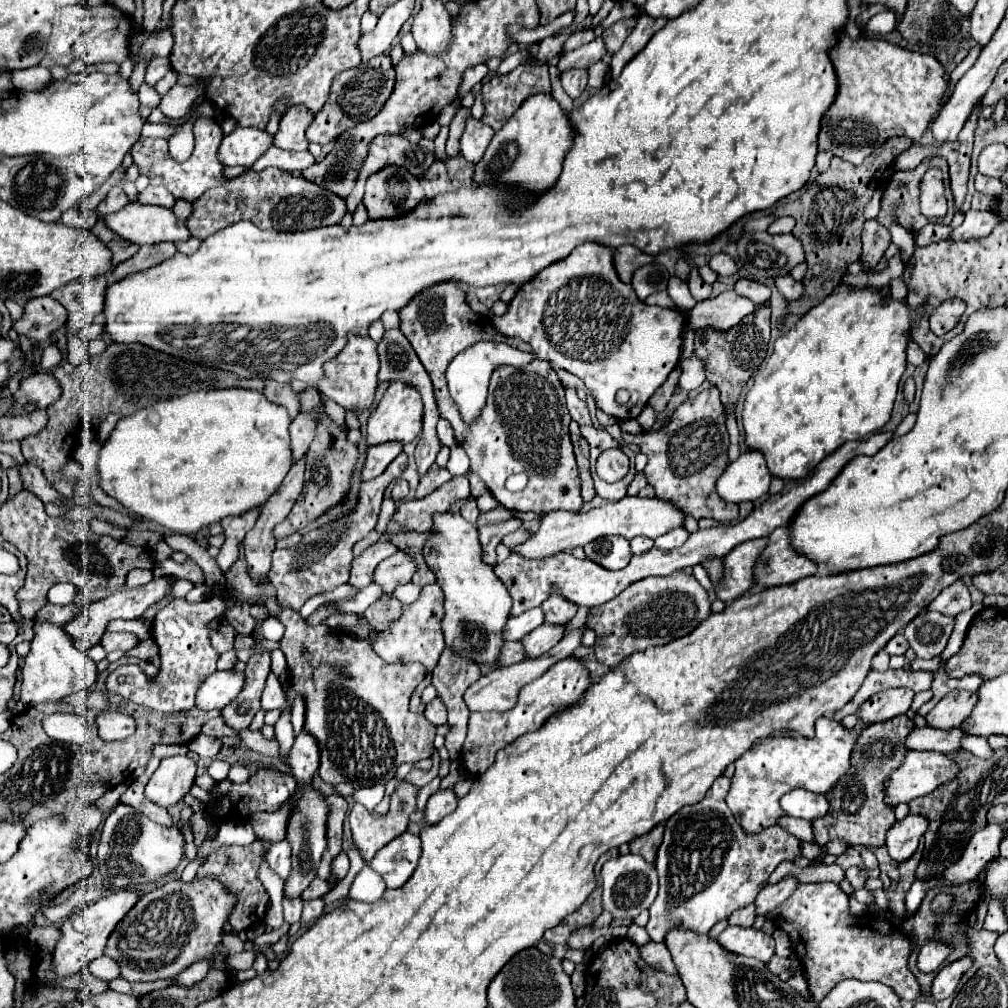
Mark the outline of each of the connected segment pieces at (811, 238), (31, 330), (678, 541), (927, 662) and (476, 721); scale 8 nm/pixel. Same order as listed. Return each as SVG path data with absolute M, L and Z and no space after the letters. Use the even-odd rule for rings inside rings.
M832 159L830 169L820 173L796 201L790 201L778 209L784 211L784 215L792 215L796 219L792 235L800 239L808 263L808 273L802 279L804 295L796 301L788 301L790 315L804 315L814 305L818 305L836 285L840 285L848 265L860 259L860 233L866 221L864 209L874 195L878 169L880 163L864 163L860 167L854 167L850 163L844 163L842 159Z
M50 295L36 297L34 301L28 301L24 305L24 317L14 323L14 329L28 339L40 343L46 341L54 331L64 327L66 317L66 309Z
M674 529L672 533L666 533L664 537L658 537L654 547L662 549L662 551L672 551L672 549L684 545L686 539L688 539L688 531L686 529Z
M940 655L932 657L932 659L914 659L912 669L924 669L924 671L936 671L940 667Z
M568 657L552 665L542 677L530 681L520 689L518 703L510 711L490 711L490 713L470 713L468 721L468 737L464 741L462 749L462 763L464 769L472 775L482 775L490 765L496 761L496 753L514 743L518 737L530 731L538 731L550 717L562 713L564 709L570 709L572 705L578 703L578 699L584 697L584 693L592 685L590 671L582 665L582 659L578 657Z

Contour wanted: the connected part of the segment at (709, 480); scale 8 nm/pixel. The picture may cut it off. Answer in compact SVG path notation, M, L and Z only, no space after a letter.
M710 387L698 393L694 399L684 401L674 411L674 417L666 427L637 435L621 431L621 435L626 443L638 445L640 451L648 455L644 475L656 489L656 497L674 501L694 519L712 517L718 523L734 523L738 519L738 505L730 505L718 499L714 489L716 479L728 465L726 413L720 401L720 391L716 387Z

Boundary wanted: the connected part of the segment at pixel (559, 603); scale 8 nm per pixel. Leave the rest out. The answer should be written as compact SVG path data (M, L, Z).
M550 593L550 597L542 603L542 611L546 615L546 623L554 623L554 625L564 625L568 623L574 615L576 615L576 605L570 605L570 601L566 601L566 597L558 597L558 593Z

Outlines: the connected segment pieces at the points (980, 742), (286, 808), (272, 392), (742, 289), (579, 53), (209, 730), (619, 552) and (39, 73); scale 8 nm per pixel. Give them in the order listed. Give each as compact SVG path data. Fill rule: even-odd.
M967 735L962 738L961 745L963 749L980 758L989 759L993 756L986 737Z
M290 801L274 813L254 813L254 817L248 817L248 821L260 841L278 843L286 837L288 815L290 815Z
M266 381L266 391L264 395L272 401L272 403L278 403L278 405L284 405L290 413L290 417L294 419L300 411L300 405L298 405L298 391L294 391L290 385L280 385L276 381Z
M738 279L734 285L734 291L742 297L748 297L756 305L766 303L770 297L770 287L758 283L758 281L750 281L750 279Z
M598 37L598 39L594 39L594 41L588 43L588 45L582 45L582 47L574 49L574 51L562 53L562 55L560 55L558 69L560 69L560 73L562 73L564 69L572 69L572 67L584 67L584 69L586 69L586 67L590 67L590 65L602 61L606 55L608 55L608 49L606 49L604 41Z
M216 717L216 719L207 721L206 725L201 728L201 732L208 736L218 737L218 739L222 739L222 737L238 737L238 731L236 729L230 729L222 721L222 717Z
M600 537L584 547L586 557L606 569L622 569L628 565L632 551L630 543L624 537Z
M44 65L12 71L12 81L20 91L42 91L52 83L52 73Z

